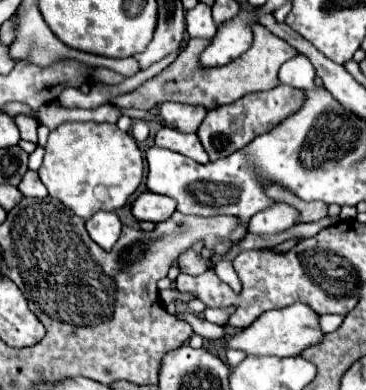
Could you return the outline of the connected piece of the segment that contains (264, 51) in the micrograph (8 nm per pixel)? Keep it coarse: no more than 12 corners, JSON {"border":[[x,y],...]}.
{"border":[[261,24],[251,48],[201,68],[209,40],[189,40],[171,66],[113,104],[211,110],[275,88],[297,52]]}

